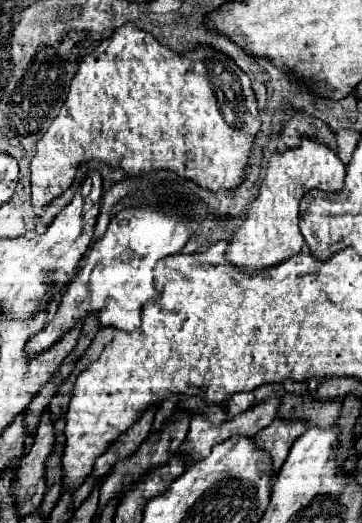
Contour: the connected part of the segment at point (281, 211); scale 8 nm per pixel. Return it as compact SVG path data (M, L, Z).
M301 137L299 147L287 147L283 153L273 151L257 197L249 203L247 215L241 217L241 225L235 229L227 247L227 259L247 271L259 271L299 253L305 243L299 231L299 201L309 189L339 191L343 179L343 161L329 145L319 143L317 139Z

